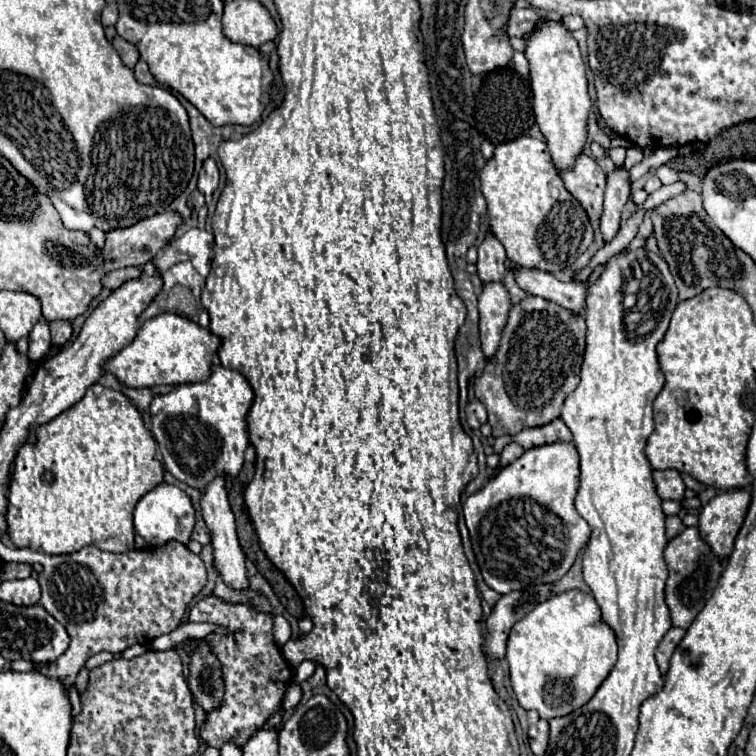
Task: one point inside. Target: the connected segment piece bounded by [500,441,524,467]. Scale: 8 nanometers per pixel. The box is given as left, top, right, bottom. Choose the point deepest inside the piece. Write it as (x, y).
(512, 451)

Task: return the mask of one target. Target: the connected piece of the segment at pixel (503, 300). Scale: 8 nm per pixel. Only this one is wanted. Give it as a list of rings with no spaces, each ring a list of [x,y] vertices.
[[[502,281],[486,283],[478,297],[480,311],[480,341],[484,355],[490,359],[500,343],[500,331],[504,329],[510,309],[510,295]]]

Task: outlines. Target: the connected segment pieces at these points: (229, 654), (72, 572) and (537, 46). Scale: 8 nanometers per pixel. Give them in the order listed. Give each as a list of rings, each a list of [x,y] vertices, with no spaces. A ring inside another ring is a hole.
[[[210,595],[202,599],[196,607],[192,607],[188,619],[226,625],[234,633],[232,637],[206,637],[212,651],[216,651],[216,655],[220,655],[220,661],[224,663],[226,695],[224,707],[206,715],[200,737],[216,749],[220,749],[222,743],[228,739],[236,739],[236,743],[244,745],[264,725],[264,719],[268,719],[268,715],[272,715],[272,711],[282,705],[286,685],[292,683],[292,669],[288,667],[288,663],[284,663],[284,657],[272,639],[274,617],[270,613],[258,613],[246,605],[224,603],[218,597]]]
[[[176,541],[164,547],[132,549],[126,553],[100,551],[96,545],[70,555],[16,549],[14,557],[16,561],[38,561],[44,565],[44,571],[38,575],[42,587],[40,605],[66,627],[72,643],[60,659],[40,667],[40,671],[60,679],[66,687],[74,683],[88,657],[100,651],[122,653],[136,643],[148,645],[148,641],[172,633],[180,625],[188,603],[206,585],[202,559]]]
[[[552,17],[540,19],[536,27],[524,35],[524,55],[530,63],[530,83],[534,93],[534,117],[546,137],[552,161],[558,171],[572,167],[576,155],[582,153],[586,143],[586,119],[592,107],[588,95],[588,81],[584,61],[576,39],[562,21]]]

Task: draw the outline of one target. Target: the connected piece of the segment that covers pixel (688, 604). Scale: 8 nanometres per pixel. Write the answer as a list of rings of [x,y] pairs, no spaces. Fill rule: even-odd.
[[[688,527],[676,539],[672,539],[664,551],[668,563],[668,581],[666,581],[666,605],[672,615],[672,625],[688,629],[696,615],[702,611],[704,603],[710,599],[722,571],[724,559],[718,557],[712,547],[700,537],[698,527]]]

